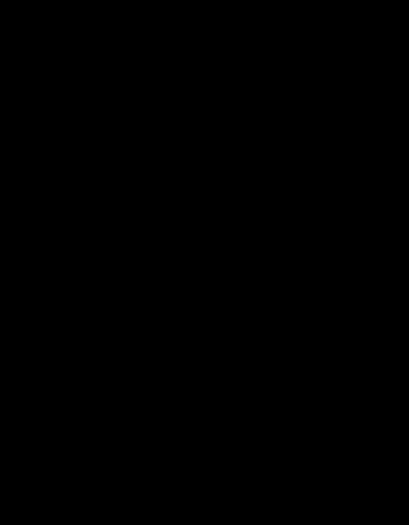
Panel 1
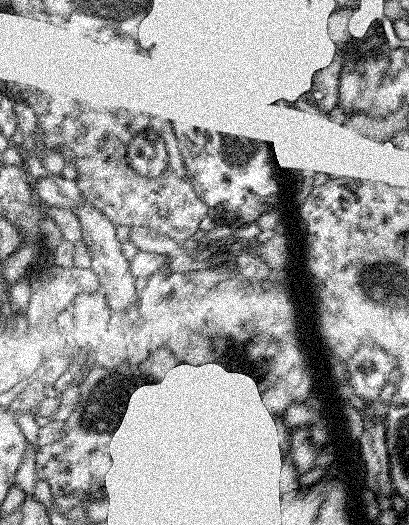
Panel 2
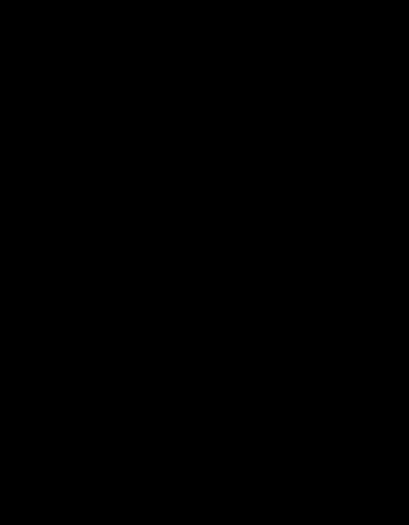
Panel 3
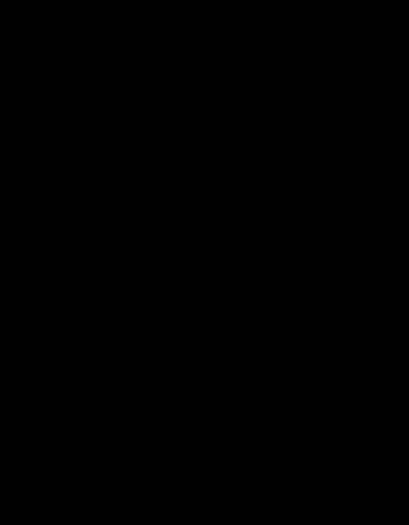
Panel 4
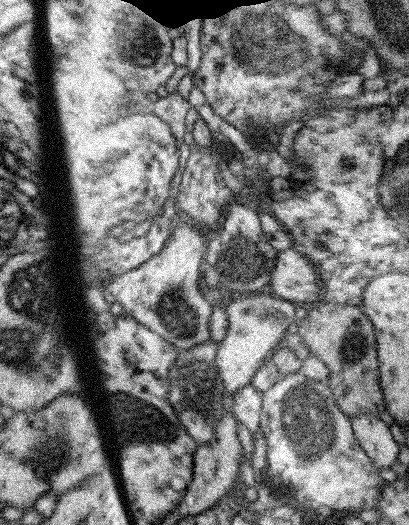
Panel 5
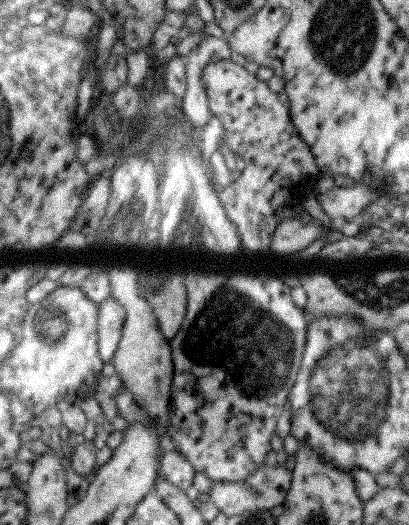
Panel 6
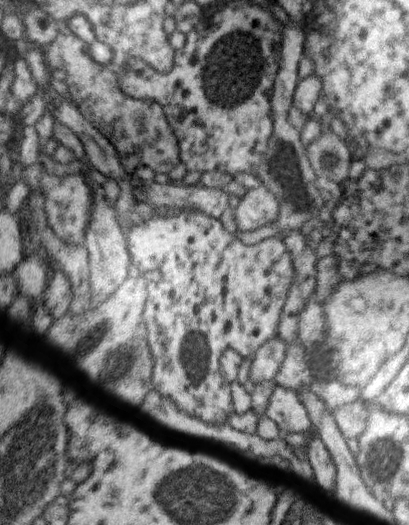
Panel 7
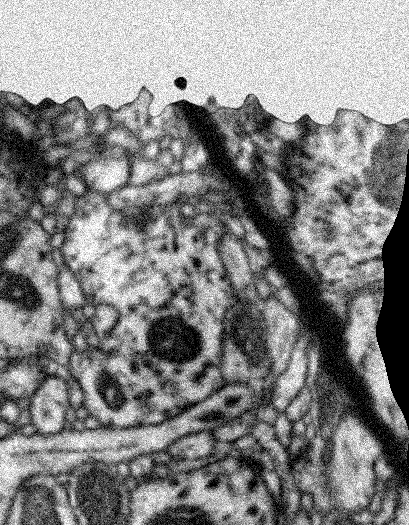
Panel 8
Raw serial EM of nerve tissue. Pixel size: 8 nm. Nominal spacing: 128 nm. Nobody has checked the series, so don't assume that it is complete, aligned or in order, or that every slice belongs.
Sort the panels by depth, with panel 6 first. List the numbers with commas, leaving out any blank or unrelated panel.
6, 5, 8, 7, 2

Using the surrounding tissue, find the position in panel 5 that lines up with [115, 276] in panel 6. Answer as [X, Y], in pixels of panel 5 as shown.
[245, 371]

